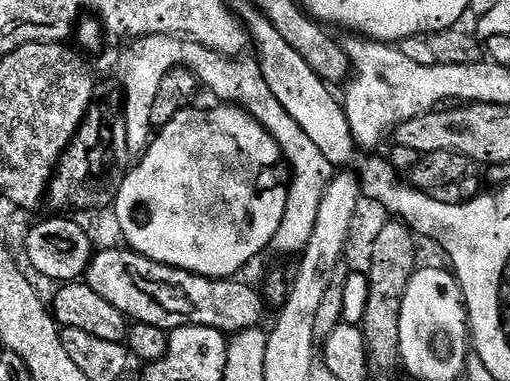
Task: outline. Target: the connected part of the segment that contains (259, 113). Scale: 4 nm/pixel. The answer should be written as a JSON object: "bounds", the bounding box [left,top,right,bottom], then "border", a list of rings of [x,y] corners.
{"bounds":[97,36,336,257],"border":[[[143,36],[131,44],[134,45],[127,52],[106,50],[97,57],[97,71],[114,72],[115,78],[126,91],[124,115],[131,157],[141,157],[152,139],[152,102],[156,102],[156,90],[160,90],[164,74],[168,74],[173,68],[189,68],[196,73],[199,85],[205,91],[207,88],[212,95],[219,96],[223,105],[243,108],[254,120],[266,127],[268,134],[280,146],[292,179],[289,181],[290,193],[288,206],[284,210],[284,222],[280,222],[280,230],[276,230],[272,248],[282,256],[297,257],[308,246],[312,230],[316,230],[316,214],[320,214],[320,202],[336,172],[328,158],[324,158],[324,154],[316,150],[312,138],[308,138],[308,134],[304,134],[304,130],[300,130],[300,126],[292,122],[292,114],[288,114],[288,110],[284,110],[284,106],[276,102],[272,90],[268,90],[268,82],[264,82],[264,74],[257,59],[221,56],[208,46],[200,46],[180,36]]]}

